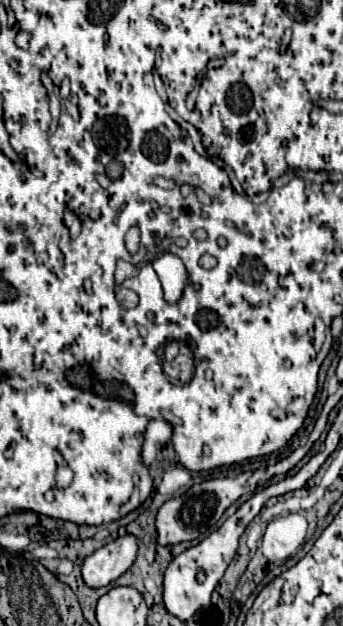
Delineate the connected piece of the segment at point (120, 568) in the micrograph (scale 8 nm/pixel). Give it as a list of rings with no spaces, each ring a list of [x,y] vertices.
[[[124,535],[100,547],[82,563],[82,577],[88,587],[104,587],[116,581],[134,563],[138,553],[138,539]]]

